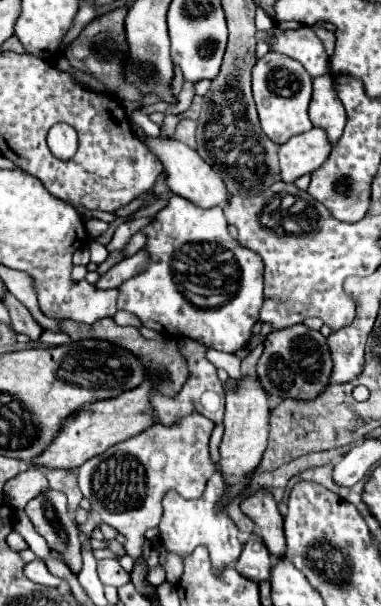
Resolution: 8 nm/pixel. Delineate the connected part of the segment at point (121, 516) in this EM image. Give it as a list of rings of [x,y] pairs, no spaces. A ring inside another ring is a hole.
[[[198,416],[188,418],[186,430],[184,418],[170,428],[156,422],[146,432],[112,446],[78,468],[78,484],[84,498],[90,500],[92,510],[104,524],[110,524],[126,536],[124,548],[134,560],[142,554],[144,532],[160,524],[160,502],[164,494],[176,490],[184,498],[198,498],[204,492],[208,478],[216,472],[208,450],[212,428],[214,422]],[[184,434],[196,438],[184,438]]]

